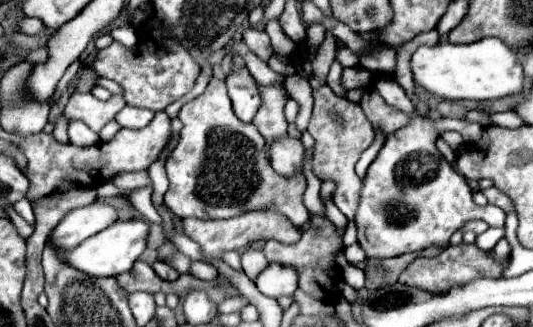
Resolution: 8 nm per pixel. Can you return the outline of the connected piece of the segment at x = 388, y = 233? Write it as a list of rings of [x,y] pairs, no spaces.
[[[379,79],[375,83],[379,95],[385,99],[387,105],[393,105],[395,109],[401,109],[403,113],[409,113],[409,125],[397,129],[395,133],[385,137],[385,143],[379,151],[379,155],[375,157],[375,161],[369,165],[367,175],[363,179],[363,189],[361,189],[361,201],[359,201],[359,209],[355,213],[355,225],[359,231],[359,245],[363,247],[363,251],[367,253],[367,257],[375,257],[375,259],[385,259],[385,257],[397,257],[409,251],[419,251],[425,249],[429,245],[449,245],[449,237],[465,223],[471,219],[481,219],[485,221],[489,227],[503,227],[505,225],[505,213],[499,207],[493,205],[485,205],[479,207],[473,203],[473,193],[465,181],[465,177],[461,177],[447,161],[445,157],[441,157],[441,153],[437,151],[437,137],[445,131],[457,131],[466,144],[475,143],[481,137],[483,127],[479,123],[469,122],[465,119],[425,119],[419,117],[411,105],[411,101],[407,99],[405,91],[391,79]]]

